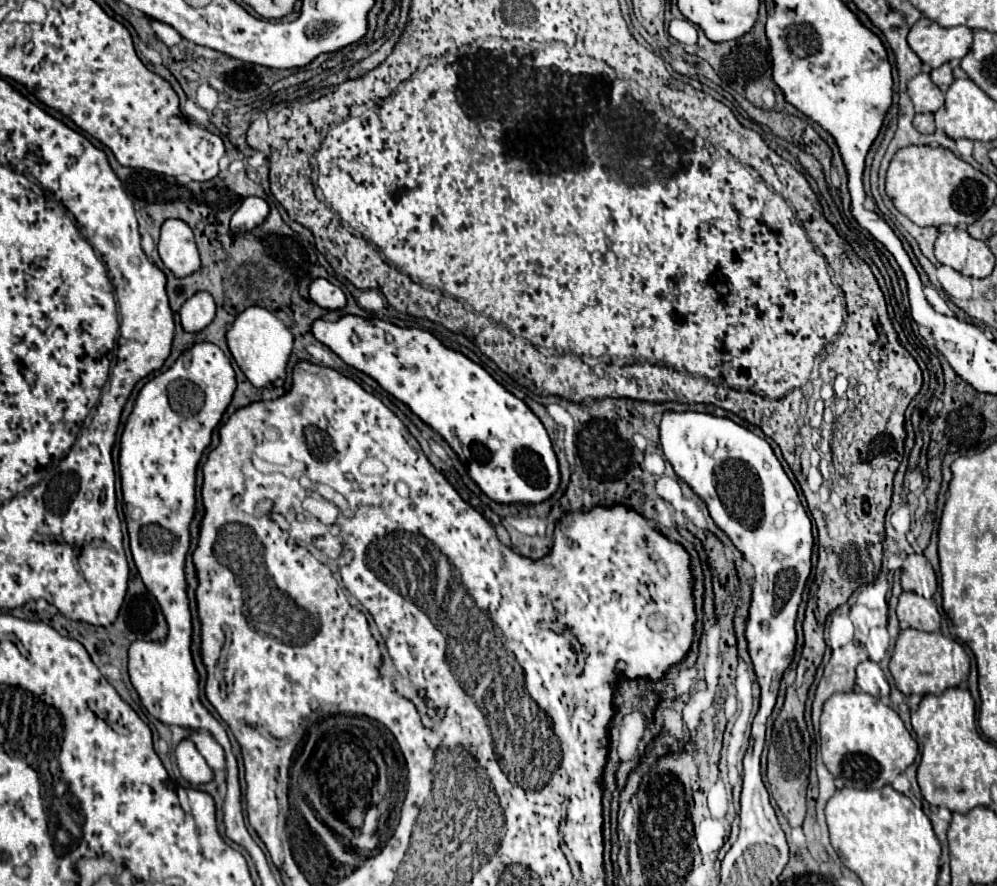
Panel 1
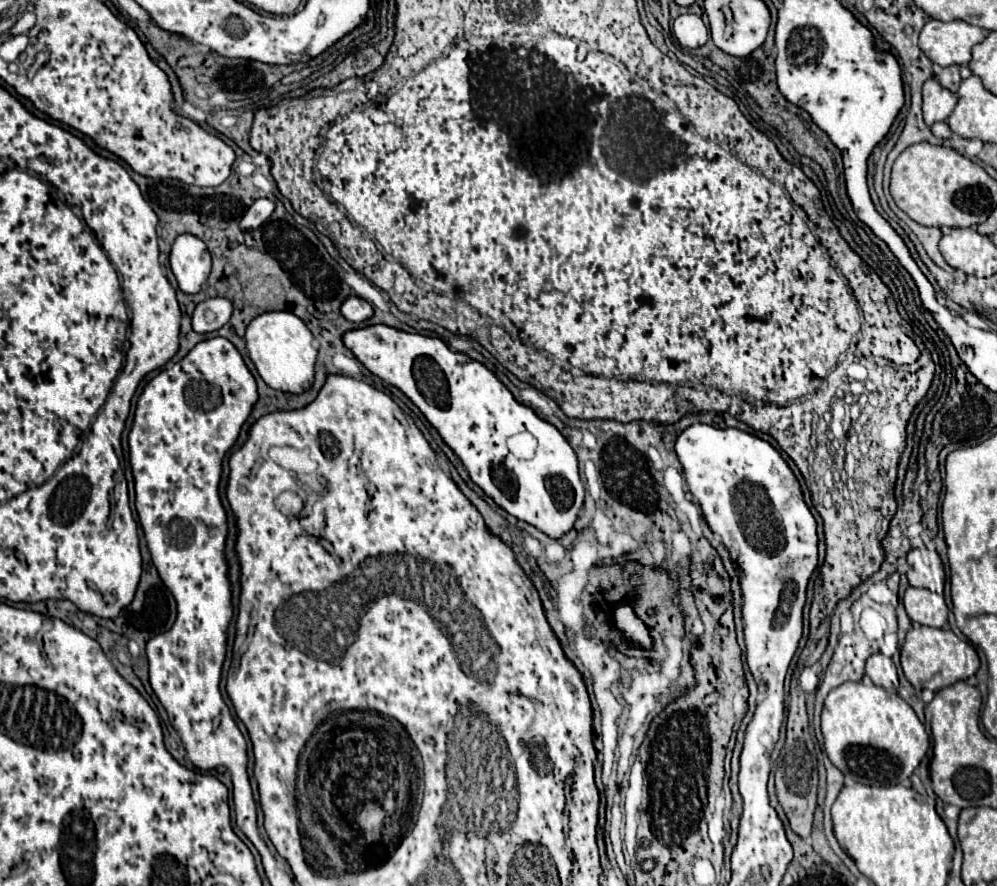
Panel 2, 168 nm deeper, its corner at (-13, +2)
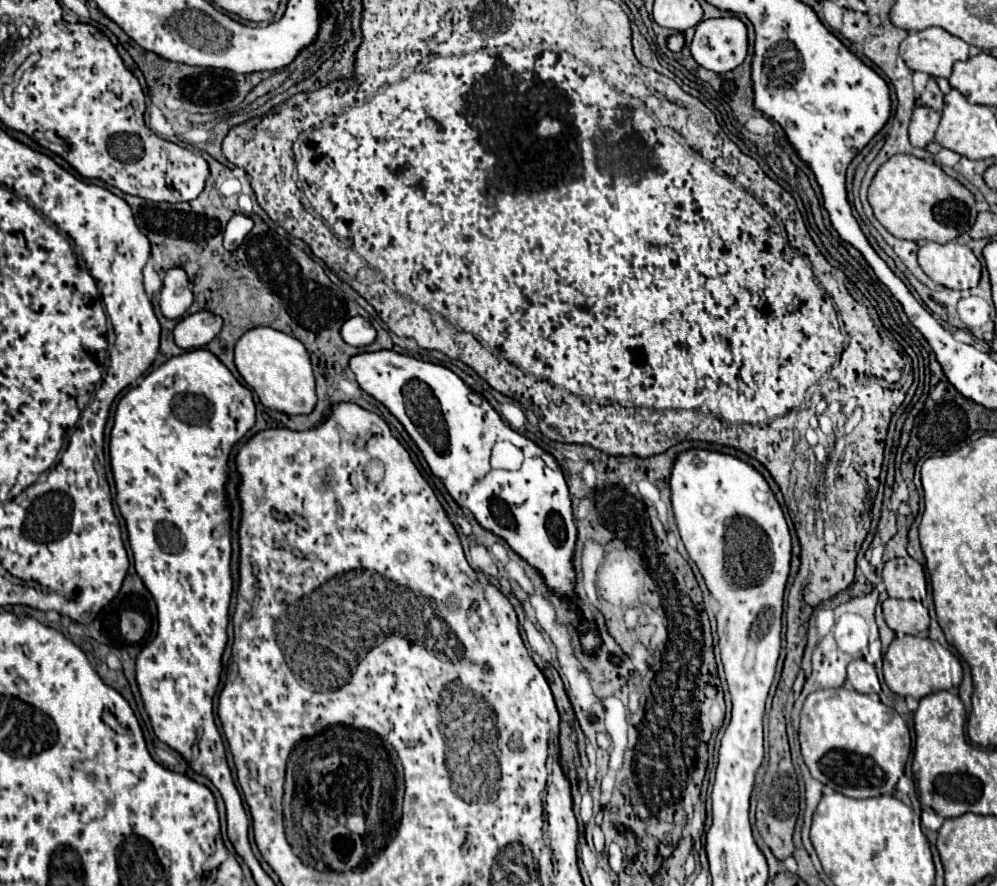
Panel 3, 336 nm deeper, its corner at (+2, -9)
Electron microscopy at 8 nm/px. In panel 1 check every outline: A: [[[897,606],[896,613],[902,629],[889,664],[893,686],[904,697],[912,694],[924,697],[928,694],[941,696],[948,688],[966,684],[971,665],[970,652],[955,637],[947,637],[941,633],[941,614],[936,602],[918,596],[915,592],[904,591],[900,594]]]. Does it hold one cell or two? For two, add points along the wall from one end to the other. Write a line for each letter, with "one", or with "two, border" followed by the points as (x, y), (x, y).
A: two, border (902, 628), (907, 626), (922, 631), (939, 631)

